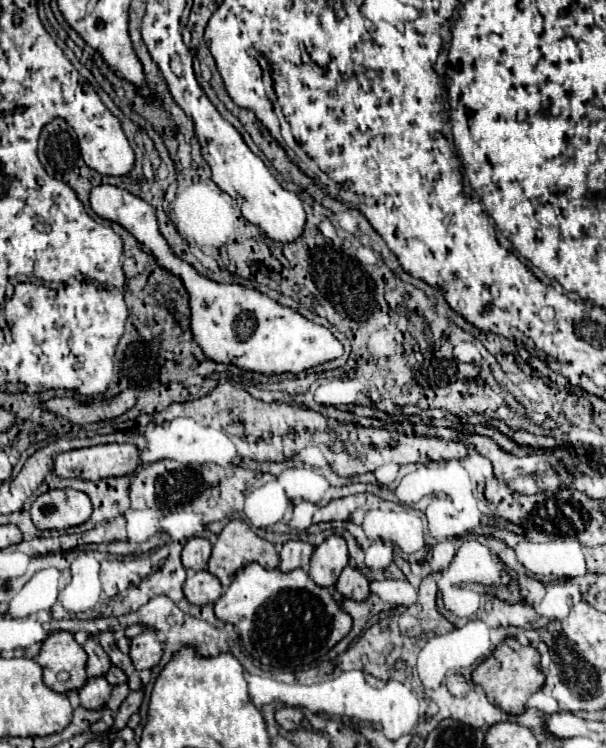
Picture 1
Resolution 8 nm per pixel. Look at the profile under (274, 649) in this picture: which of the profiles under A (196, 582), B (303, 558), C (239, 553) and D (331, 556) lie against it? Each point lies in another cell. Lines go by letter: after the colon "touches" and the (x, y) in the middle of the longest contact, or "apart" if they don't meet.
A: touches (218, 597)
B: touches (292, 569)
C: touches (247, 565)
D: touches (315, 581)

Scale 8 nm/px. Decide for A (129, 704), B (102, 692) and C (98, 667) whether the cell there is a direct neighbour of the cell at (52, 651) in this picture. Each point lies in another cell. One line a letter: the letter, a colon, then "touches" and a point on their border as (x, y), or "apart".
A: apart
B: touches (83, 684)
C: touches (85, 662)

